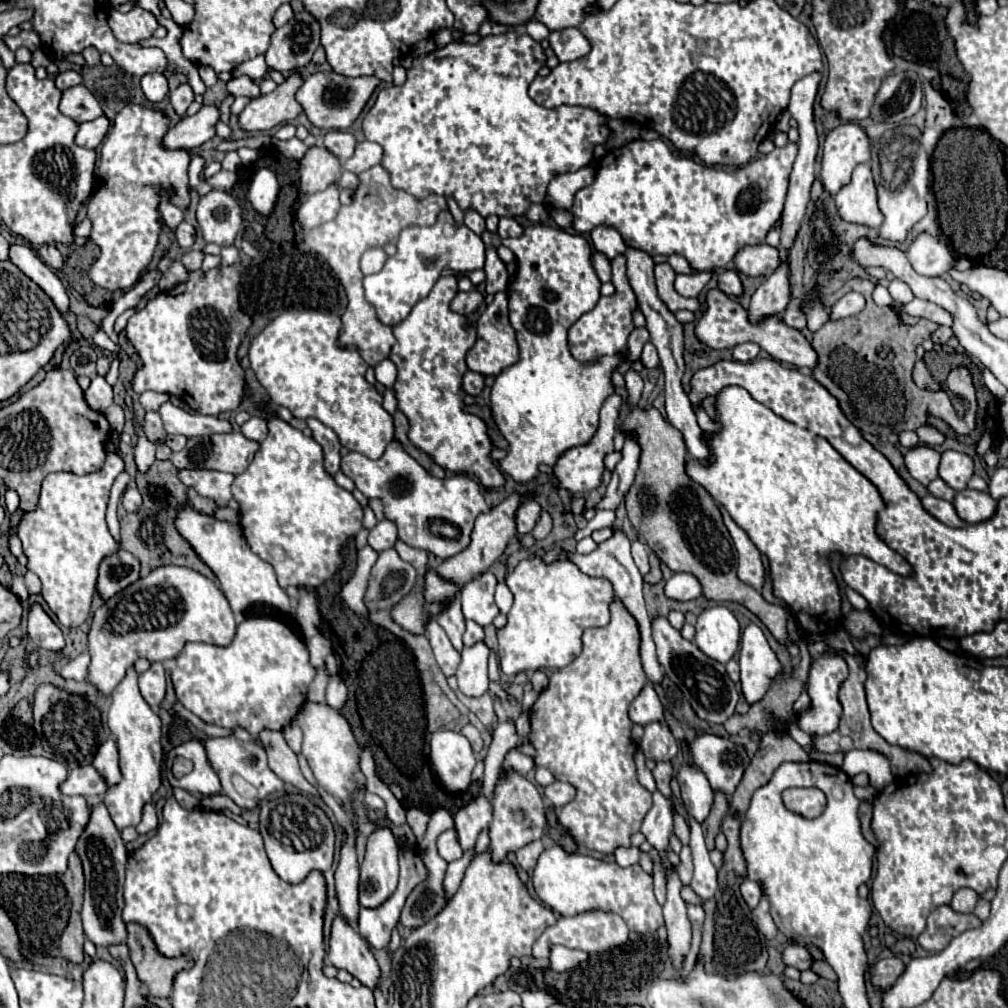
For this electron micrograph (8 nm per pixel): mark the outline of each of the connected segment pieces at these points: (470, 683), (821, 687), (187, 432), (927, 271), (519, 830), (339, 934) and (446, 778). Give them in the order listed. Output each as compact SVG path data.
M484 642L464 648L462 650L462 662L456 672L458 690L464 696L478 698L488 692L488 646Z
M826 650L822 656L814 658L810 664L810 672L808 672L808 696L810 696L810 704L804 712L796 714L796 722L798 726L808 734L808 736L824 736L830 734L838 728L840 718L842 718L842 704L838 698L838 690L842 686L842 682L846 680L848 674L848 664L842 658L840 652L836 650Z
M170 400L158 408L158 414L168 434L184 434L186 438L190 438L190 436L210 436L210 434L232 432L232 426L228 420L186 412L184 408L172 404Z
M918 234L906 252L912 268L922 276L942 276L954 266L950 248L930 234Z
M504 768L500 772L500 778L496 782L494 794L492 794L492 824L488 828L490 836L490 856L492 862L504 862L508 852L516 852L518 848L540 840L546 828L546 816L544 816L544 800L538 792L538 788L526 780L522 774L518 774L512 768Z
M336 914L334 918L330 948L326 958L336 968L348 970L368 988L374 988L380 982L380 968L370 946L362 940L358 930L352 928L342 914Z
M434 732L430 740L430 762L448 792L464 792L470 786L476 758L470 750L470 742L460 732Z

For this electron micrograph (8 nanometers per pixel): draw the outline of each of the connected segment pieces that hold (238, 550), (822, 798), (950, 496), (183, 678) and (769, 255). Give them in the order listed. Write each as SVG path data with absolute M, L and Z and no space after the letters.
M186 506L178 512L176 518L178 532L190 542L190 546L196 550L196 554L212 568L212 572L220 578L220 588L224 596L228 598L228 604L236 616L242 616L250 606L254 604L268 604L288 616L292 616L292 602L288 594L278 586L274 568L258 558L254 552L250 552L250 546L246 538L242 536L240 524L228 524L220 522L212 516L200 514L194 508Z
M790 788L782 794L784 806L804 818L816 818L826 808L826 796L818 788Z
M936 478L936 480L932 480L930 484L928 484L928 492L932 494L932 496L936 496L936 498L942 498L942 500L948 500L948 502L952 502L954 500L954 490L946 484L946 482L942 482L940 478Z
M246 618L230 646L218 648L212 644L186 644L176 656L176 668L170 672L170 680L176 698L202 722L216 724L222 728L244 728L250 734L262 730L282 730L300 712L308 684L314 680L316 670L308 662L308 650L304 642L282 622L274 618Z
M768 244L744 246L734 256L734 270L746 276L770 276L780 264L778 250Z

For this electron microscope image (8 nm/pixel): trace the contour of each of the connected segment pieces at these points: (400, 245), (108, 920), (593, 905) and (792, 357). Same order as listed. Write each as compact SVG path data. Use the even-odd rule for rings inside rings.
M442 210L438 214L436 224L432 226L408 226L400 232L400 240L396 242L396 254L388 256L384 262L384 268L376 274L364 276L364 292L366 300L374 306L378 320L384 326L396 326L400 324L412 310L412 306L426 298L438 278L442 276L442 270L454 270L458 272L458 278L470 274L472 270L480 270L484 266L484 242L478 234L474 234L470 228L456 226L454 218L448 210Z
M104 802L90 806L90 822L86 830L78 838L76 852L84 866L86 890L84 890L84 906L82 906L82 926L84 934L96 946L110 946L126 942L126 924L122 922L122 886L124 886L124 866L126 866L126 846L120 838L120 830L114 826L108 808Z
M554 844L546 848L532 872L532 884L538 898L558 912L560 916L574 916L588 910L606 910L620 914L628 928L636 934L654 934L662 926L662 908L658 906L652 890L652 876L648 876L640 864L620 868L616 862L596 860L582 854L566 854L562 846Z
M712 288L706 292L704 312L696 320L694 334L702 344L706 344L708 348L714 348L714 350L734 348L736 344L742 344L742 342L756 342L774 360L786 362L786 364L792 364L798 368L810 368L812 370L816 366L816 360L818 360L818 354L812 350L810 342L802 336L800 330L786 326L780 316L766 316L760 322L750 322L748 310L738 302L738 298L730 298L718 288Z

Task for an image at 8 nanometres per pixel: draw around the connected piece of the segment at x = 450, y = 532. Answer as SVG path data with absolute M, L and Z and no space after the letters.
M392 440L384 456L378 460L370 460L360 452L346 454L340 470L366 498L382 500L384 516L398 526L398 538L402 542L412 548L432 552L438 558L450 558L462 552L470 542L476 516L490 510L474 478L468 474L436 478L424 470L398 440Z

